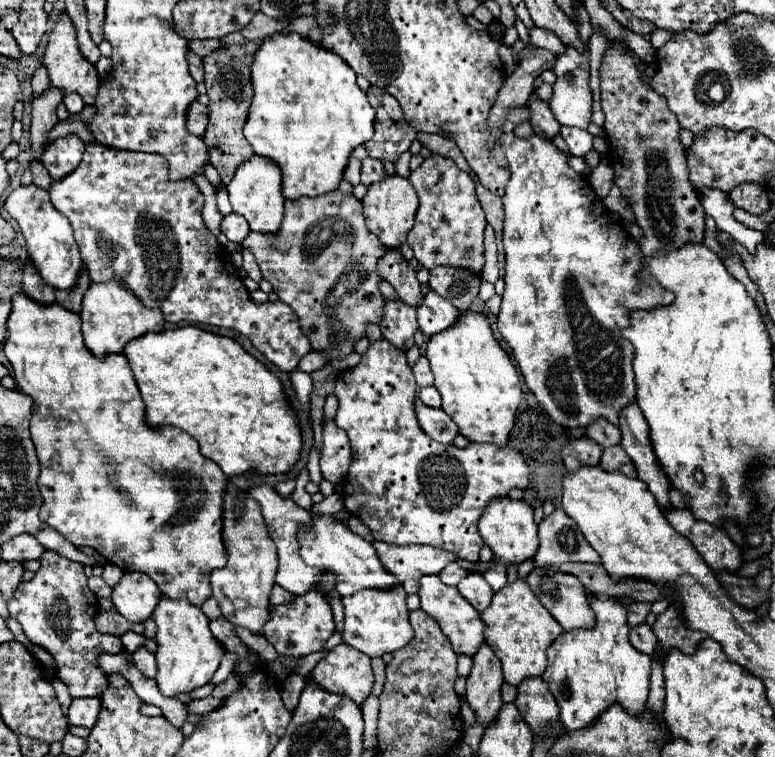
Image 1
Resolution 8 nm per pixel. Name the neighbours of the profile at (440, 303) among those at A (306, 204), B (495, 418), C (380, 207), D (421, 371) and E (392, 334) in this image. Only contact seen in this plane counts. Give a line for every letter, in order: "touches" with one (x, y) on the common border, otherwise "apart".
A: apart
B: touches (449, 327)
C: apart
D: apart
E: touches (417, 319)

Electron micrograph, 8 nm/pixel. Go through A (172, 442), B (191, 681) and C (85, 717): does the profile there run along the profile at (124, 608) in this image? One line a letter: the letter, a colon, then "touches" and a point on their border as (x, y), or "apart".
A: touches (148, 577)
B: touches (155, 606)
C: apart

